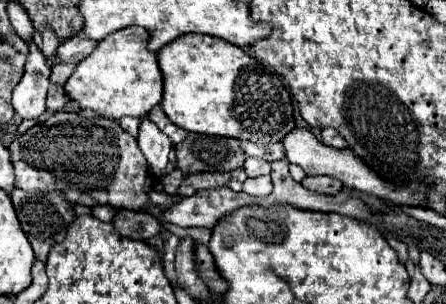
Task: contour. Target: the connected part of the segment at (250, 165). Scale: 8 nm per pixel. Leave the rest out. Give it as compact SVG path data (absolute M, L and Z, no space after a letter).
M247 158L243 164L243 170L247 172L247 176L263 176L271 172L271 162L263 160L263 158Z

